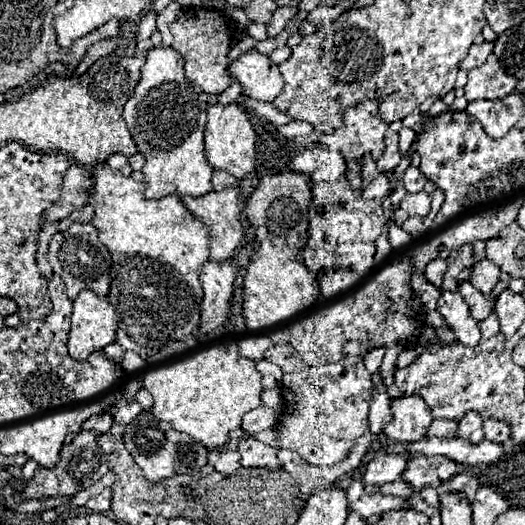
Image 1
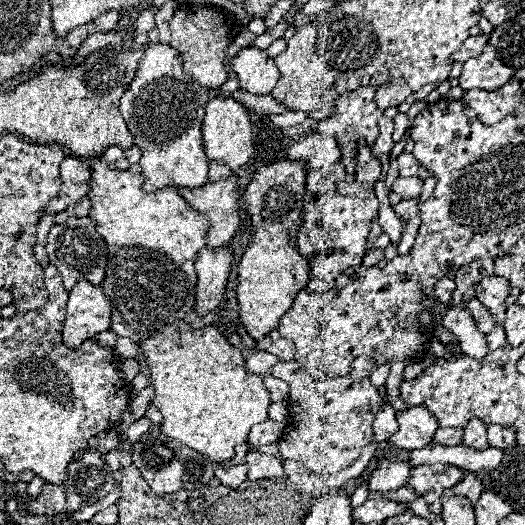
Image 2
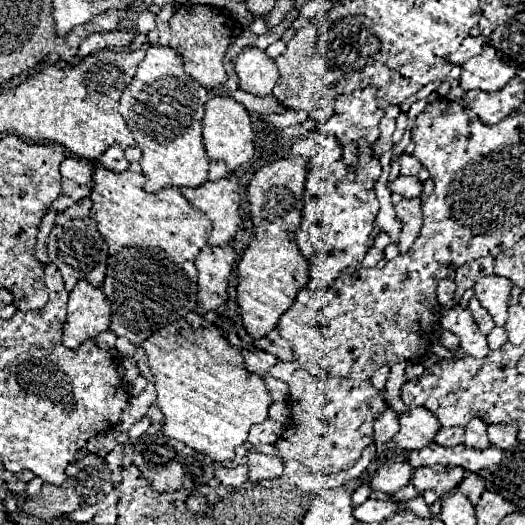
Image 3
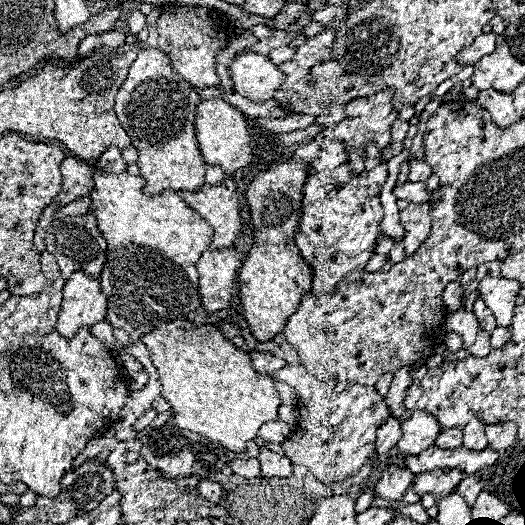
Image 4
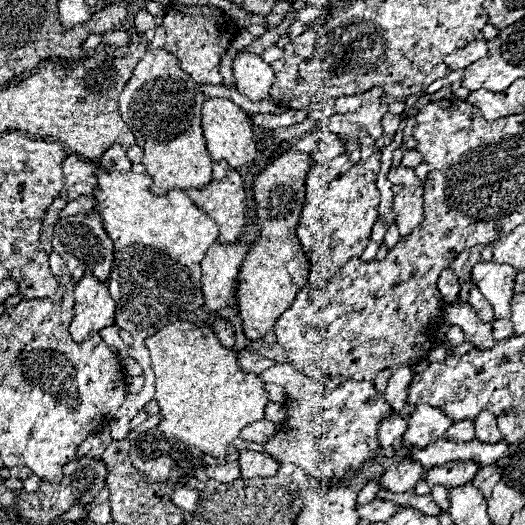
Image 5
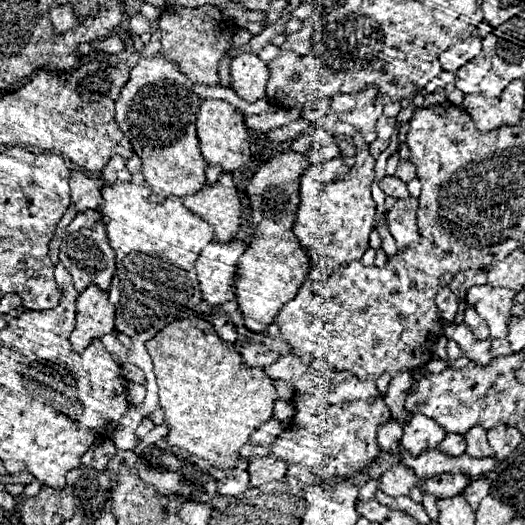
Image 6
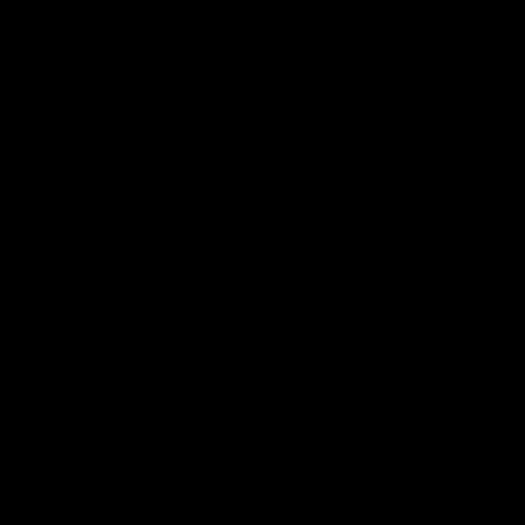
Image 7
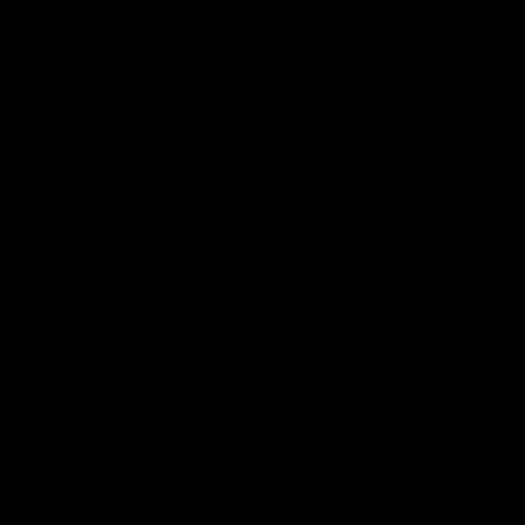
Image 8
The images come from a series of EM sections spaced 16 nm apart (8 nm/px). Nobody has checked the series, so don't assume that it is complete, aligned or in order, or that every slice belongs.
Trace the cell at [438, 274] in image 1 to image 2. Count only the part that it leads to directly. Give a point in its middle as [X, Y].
[444, 288]

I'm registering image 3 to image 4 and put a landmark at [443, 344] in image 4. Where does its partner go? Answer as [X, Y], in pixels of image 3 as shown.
[440, 344]

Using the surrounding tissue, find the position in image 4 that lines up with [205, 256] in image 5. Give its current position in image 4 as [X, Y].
[202, 258]

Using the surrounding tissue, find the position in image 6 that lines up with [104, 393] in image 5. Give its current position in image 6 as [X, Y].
[106, 401]

